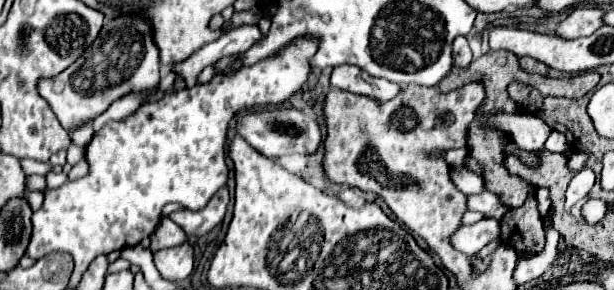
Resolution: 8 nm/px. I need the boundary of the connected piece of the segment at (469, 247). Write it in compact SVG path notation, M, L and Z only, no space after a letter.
M481 219L473 225L461 225L451 235L451 245L465 253L467 257L475 255L479 249L483 249L489 241L499 241L499 221L497 219Z

